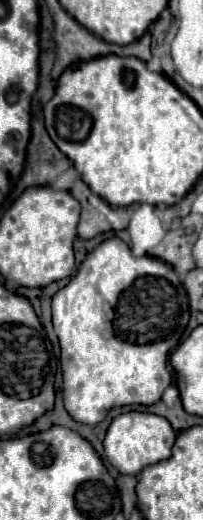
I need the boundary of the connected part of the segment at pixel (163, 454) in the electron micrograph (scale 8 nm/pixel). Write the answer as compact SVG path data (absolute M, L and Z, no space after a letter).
M124 412L112 420L104 438L104 454L120 474L138 474L144 466L170 458L174 446L174 430L170 422L152 412Z

